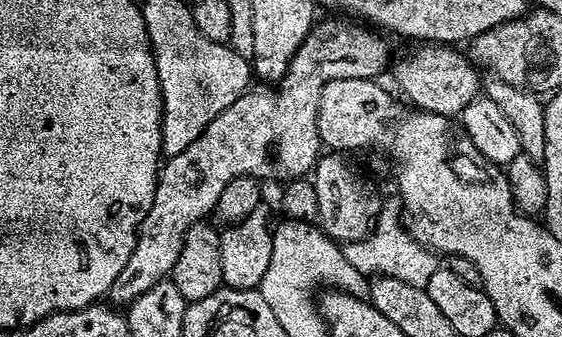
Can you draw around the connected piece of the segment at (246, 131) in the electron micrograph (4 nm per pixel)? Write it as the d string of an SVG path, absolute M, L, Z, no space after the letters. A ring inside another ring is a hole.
M326 20L323 24L322 21L315 23L304 38L300 50L296 50L285 76L282 77L277 87L251 87L236 102L208 122L207 128L190 146L185 147L175 156L169 157L161 165L156 194L152 198L152 206L148 214L144 214L144 222L140 222L138 227L138 237L136 246L132 250L132 258L128 258L124 270L120 270L120 275L117 276L116 282L112 282L108 293L109 299L115 305L129 306L133 300L140 298L140 294L144 294L144 290L152 290L152 286L156 286L173 273L176 258L180 258L180 250L184 250L184 238L188 230L192 226L203 223L215 211L217 200L228 182L241 176L257 177L258 172L268 171L270 155L273 152L274 164L286 175L286 178L305 177L314 168L324 148L318 133L320 94L324 86L328 86L328 82L336 82L344 78L373 80L381 77L380 74L385 70L386 63L388 63L387 68L391 63L390 48L386 45L385 40L387 37L369 27L366 28L353 28L350 24L336 24L332 20Z

